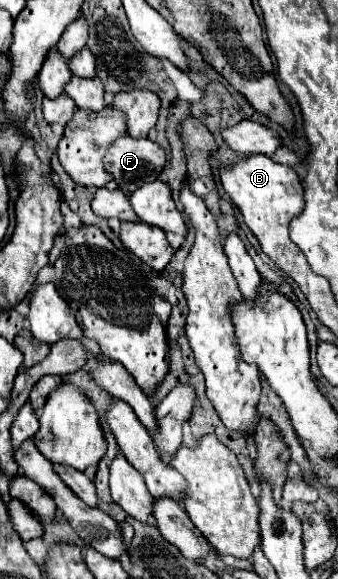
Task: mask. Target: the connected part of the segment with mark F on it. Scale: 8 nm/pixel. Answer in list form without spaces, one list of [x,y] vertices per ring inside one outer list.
[[[117,138],[103,158],[103,168],[115,178],[117,186],[131,194],[139,186],[153,182],[165,166],[165,152],[149,138]]]

